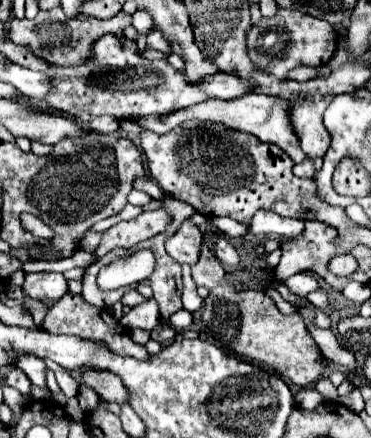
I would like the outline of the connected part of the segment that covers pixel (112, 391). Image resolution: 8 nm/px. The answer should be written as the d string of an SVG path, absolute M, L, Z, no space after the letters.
M86 372L82 376L82 382L88 384L90 388L94 388L94 392L98 396L102 396L106 402L118 402L118 404L128 402L126 386L122 384L120 378L116 378L116 374L110 374L110 372Z

